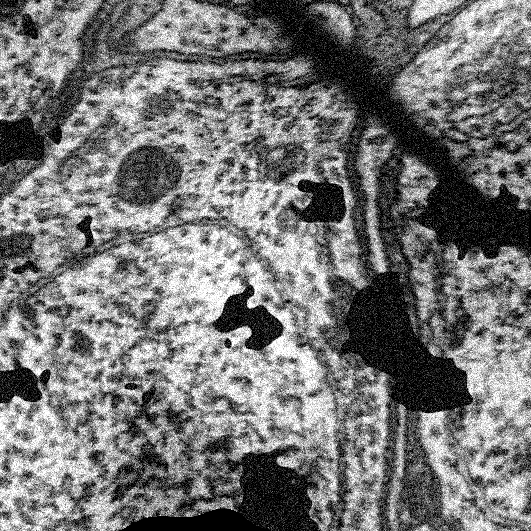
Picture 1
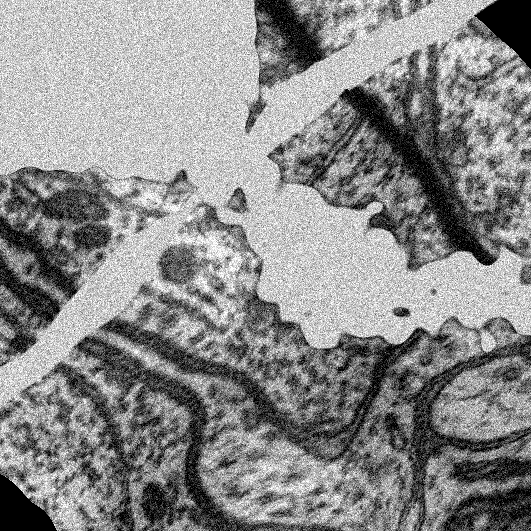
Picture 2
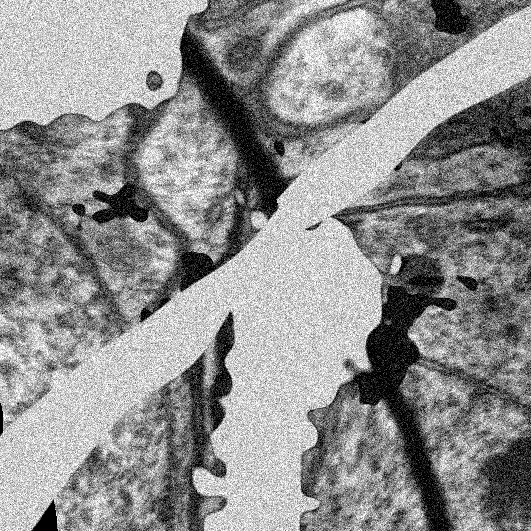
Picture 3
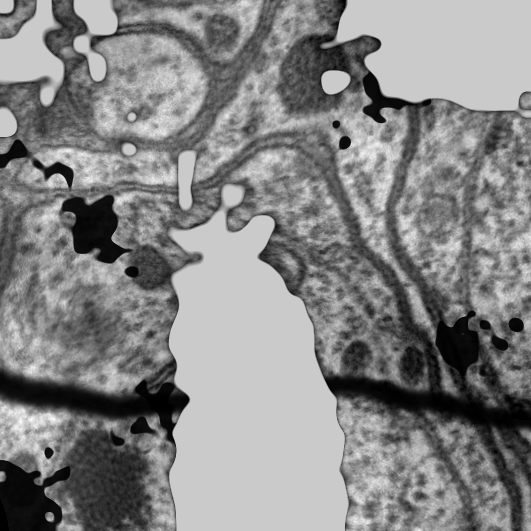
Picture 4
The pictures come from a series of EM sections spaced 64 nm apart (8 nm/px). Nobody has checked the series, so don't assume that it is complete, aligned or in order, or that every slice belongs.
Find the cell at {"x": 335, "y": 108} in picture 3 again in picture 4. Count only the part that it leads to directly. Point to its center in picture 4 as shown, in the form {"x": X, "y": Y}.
{"x": 119, "y": 76}

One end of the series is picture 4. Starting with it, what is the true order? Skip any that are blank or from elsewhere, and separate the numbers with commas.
4, 3, 2, 1

